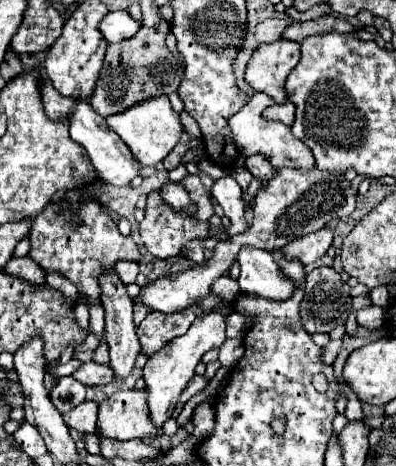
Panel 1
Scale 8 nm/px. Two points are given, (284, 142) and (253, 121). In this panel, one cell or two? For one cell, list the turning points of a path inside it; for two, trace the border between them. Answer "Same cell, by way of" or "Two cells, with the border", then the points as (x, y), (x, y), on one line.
Same cell, by way of (265, 135)

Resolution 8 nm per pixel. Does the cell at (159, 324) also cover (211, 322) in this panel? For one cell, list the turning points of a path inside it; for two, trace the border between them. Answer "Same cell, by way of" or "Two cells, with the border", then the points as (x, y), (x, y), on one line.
Two cells, with the border (158, 352), (162, 350), (162, 347), (170, 343), (172, 339), (186, 334), (190, 330), (192, 323), (197, 318), (203, 317), (205, 312)

